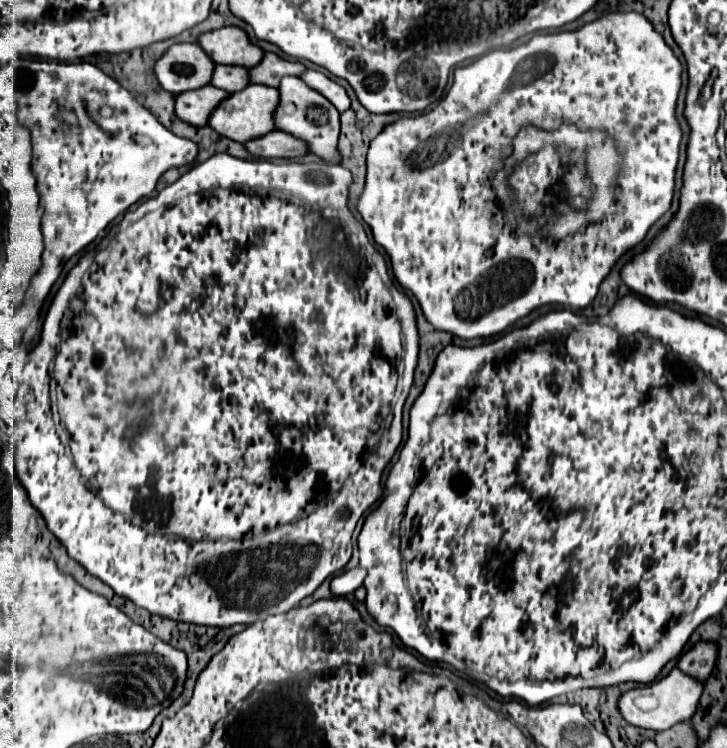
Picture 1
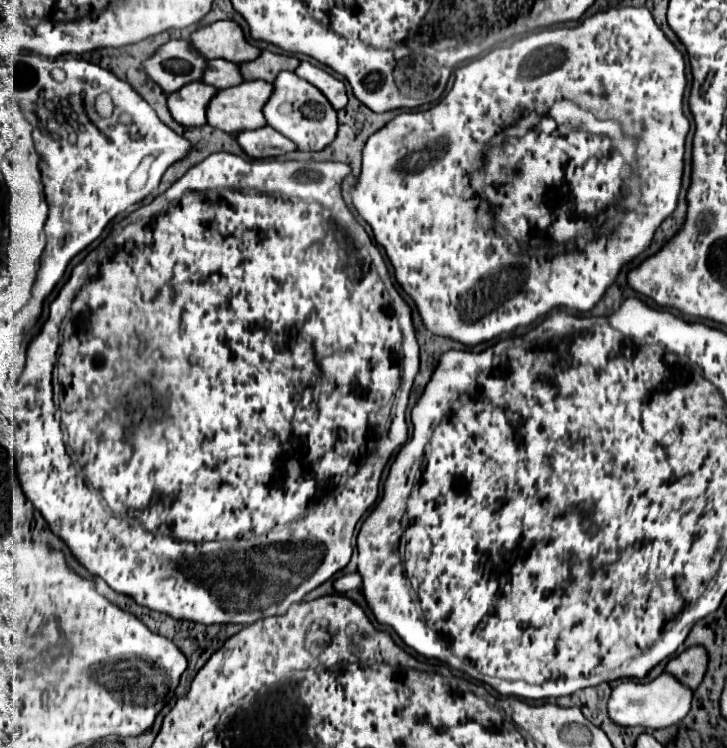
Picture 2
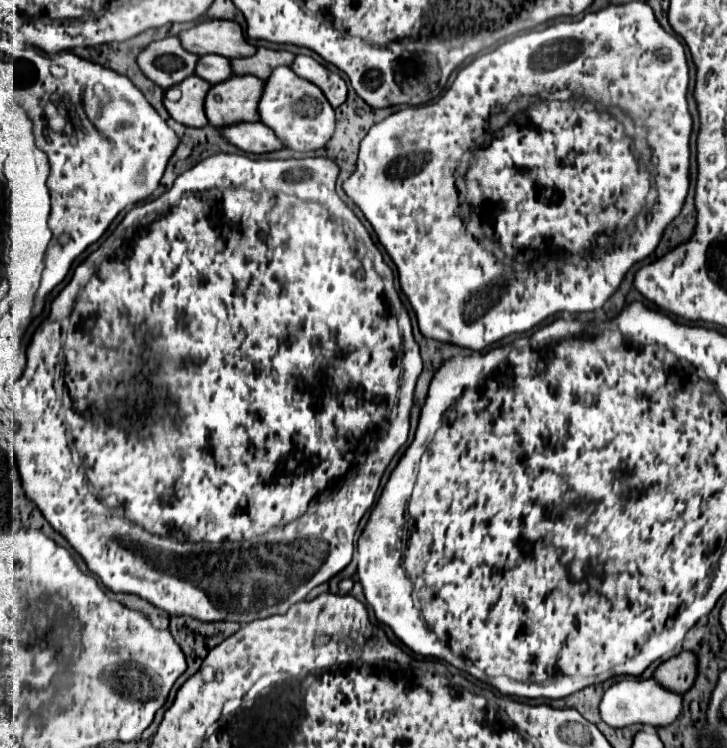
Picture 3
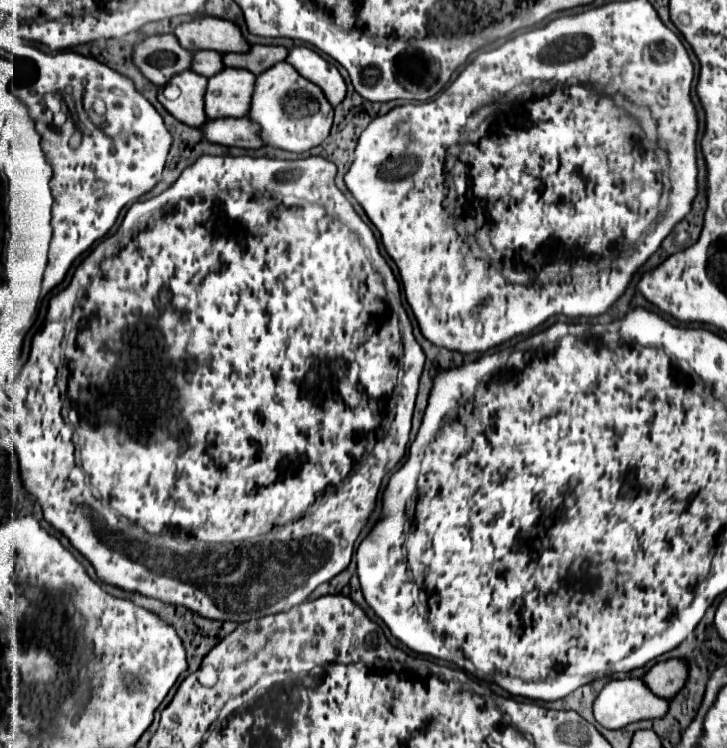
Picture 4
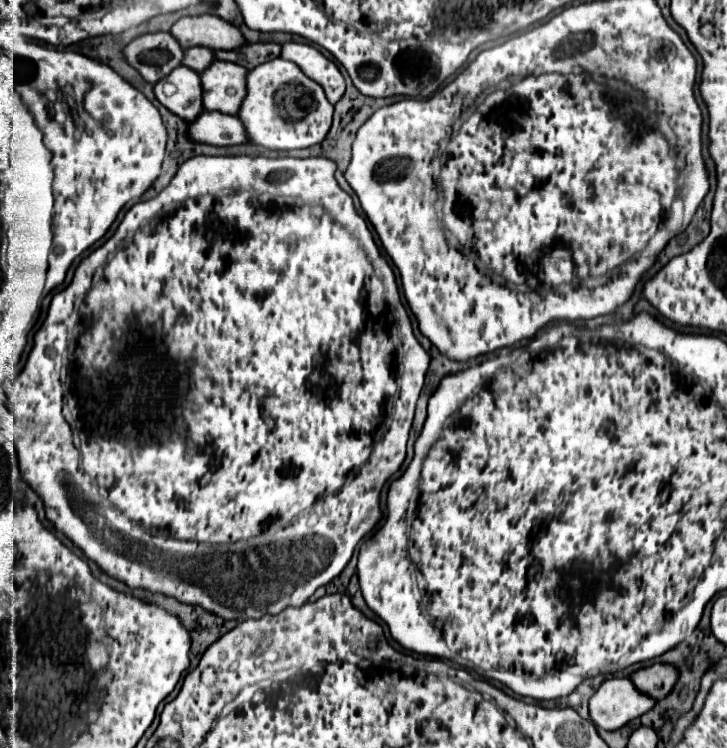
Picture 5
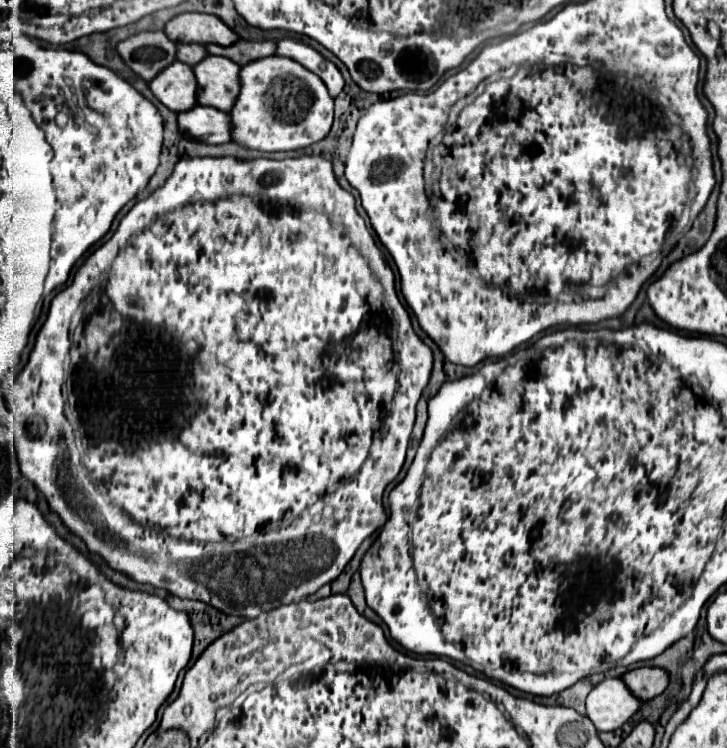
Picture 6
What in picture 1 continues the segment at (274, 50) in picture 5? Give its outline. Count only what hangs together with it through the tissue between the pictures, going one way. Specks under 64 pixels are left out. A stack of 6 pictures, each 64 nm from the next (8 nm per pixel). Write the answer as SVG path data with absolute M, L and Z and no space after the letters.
M266 52L260 64L248 70L252 84L266 84L278 88L282 76L300 76L304 72L304 64L298 60L284 60L272 52Z

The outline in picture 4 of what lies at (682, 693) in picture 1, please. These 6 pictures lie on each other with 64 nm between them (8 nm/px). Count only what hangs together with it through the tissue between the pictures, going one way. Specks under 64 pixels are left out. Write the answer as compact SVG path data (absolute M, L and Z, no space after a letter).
M622 678L604 684L602 692L594 700L594 718L604 728L618 730L630 722L638 722L646 718L662 718L666 714L666 708L668 708L668 700L654 696L648 690L648 686L644 686L644 682L640 682L638 678Z

